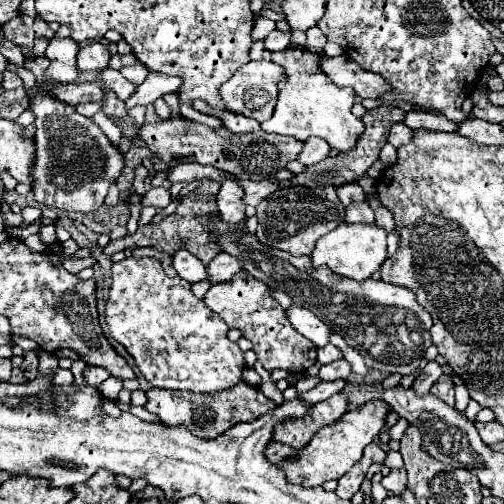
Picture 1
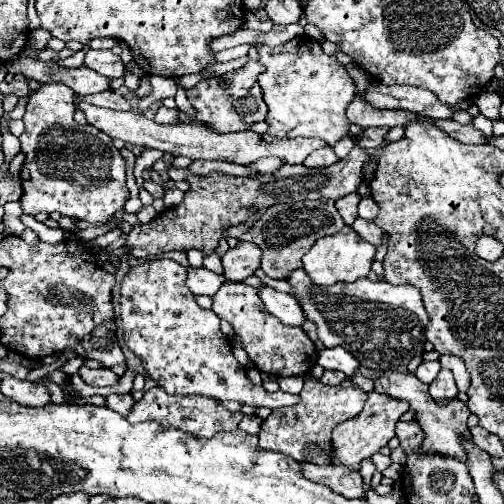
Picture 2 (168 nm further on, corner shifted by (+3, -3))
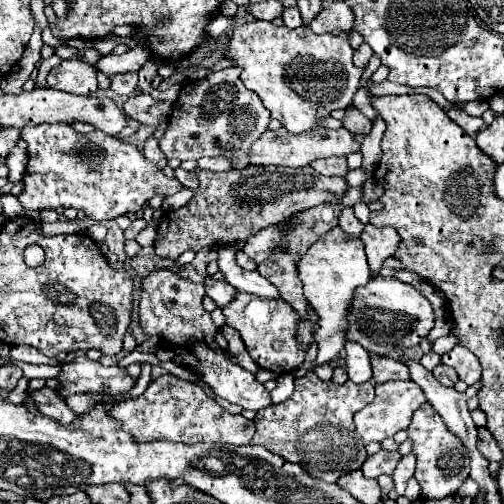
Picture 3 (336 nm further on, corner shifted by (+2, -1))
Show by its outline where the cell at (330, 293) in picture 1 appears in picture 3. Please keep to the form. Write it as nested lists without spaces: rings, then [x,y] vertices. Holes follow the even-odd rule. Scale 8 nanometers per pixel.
[[[373,276],[367,286],[355,290],[347,316],[349,326],[345,338],[361,344],[369,354],[379,356],[399,356],[401,350],[419,346],[433,328],[433,308],[429,300],[411,284],[383,276]]]

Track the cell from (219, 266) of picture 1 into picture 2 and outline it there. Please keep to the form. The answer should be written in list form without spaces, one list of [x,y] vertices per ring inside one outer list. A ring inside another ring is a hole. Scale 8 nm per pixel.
[[[238,242],[222,258],[226,280],[228,282],[240,282],[240,280],[252,276],[252,272],[256,268],[260,268],[260,258],[262,258],[262,252],[256,244]]]

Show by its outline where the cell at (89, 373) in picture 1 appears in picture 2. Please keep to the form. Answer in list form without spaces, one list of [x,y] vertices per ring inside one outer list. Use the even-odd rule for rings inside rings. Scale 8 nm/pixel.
[[[82,366],[78,370],[78,374],[82,376],[82,380],[88,384],[88,386],[114,386],[118,384],[120,376],[116,376],[112,370],[108,368],[100,368],[100,370],[92,370],[88,366]]]

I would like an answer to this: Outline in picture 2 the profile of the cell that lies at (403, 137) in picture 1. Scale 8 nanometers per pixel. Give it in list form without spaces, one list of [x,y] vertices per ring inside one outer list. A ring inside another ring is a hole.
[[[380,126],[380,128],[364,128],[364,132],[358,134],[356,140],[360,140],[360,146],[362,148],[378,148],[378,146],[382,146],[386,132],[388,132],[386,126]]]

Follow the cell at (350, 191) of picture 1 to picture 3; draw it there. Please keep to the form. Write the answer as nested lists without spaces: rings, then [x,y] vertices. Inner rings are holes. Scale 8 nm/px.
[[[347,206],[347,208],[341,210],[341,214],[339,214],[339,226],[341,226],[347,234],[351,234],[351,236],[359,236],[361,230],[363,230],[363,224],[359,222],[359,218],[355,216],[355,212],[353,212],[351,206]]]

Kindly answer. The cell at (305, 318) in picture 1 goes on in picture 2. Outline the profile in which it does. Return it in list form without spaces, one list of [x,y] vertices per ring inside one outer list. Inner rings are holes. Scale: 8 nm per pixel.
[[[262,284],[258,288],[258,296],[262,298],[266,310],[270,314],[274,314],[280,322],[288,324],[288,326],[302,326],[304,322],[304,312],[300,308],[300,304],[290,296],[290,294],[284,294],[284,292],[278,292],[266,284]]]

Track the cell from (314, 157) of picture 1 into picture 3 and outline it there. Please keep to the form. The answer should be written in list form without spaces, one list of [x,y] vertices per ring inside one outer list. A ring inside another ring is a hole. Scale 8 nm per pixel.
[[[331,156],[331,158],[319,158],[313,160],[311,168],[323,176],[345,176],[347,174],[347,160],[343,156]]]

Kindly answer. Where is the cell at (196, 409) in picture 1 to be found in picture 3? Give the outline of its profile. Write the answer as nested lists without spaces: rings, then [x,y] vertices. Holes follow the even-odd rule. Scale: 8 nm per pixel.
[[[163,374],[161,378],[153,380],[139,398],[123,400],[107,408],[111,410],[113,418],[117,418],[123,424],[123,430],[133,434],[139,442],[169,440],[169,442],[183,442],[183,444],[221,442],[233,446],[247,446],[255,434],[253,420],[247,420],[241,414],[237,416],[229,414],[215,400],[207,398],[201,386],[193,382],[185,382],[171,374]]]

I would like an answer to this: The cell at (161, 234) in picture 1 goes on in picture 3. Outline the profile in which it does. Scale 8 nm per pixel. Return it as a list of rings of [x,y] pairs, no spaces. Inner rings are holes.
[[[247,166],[243,170],[211,172],[195,170],[199,188],[189,204],[179,210],[163,212],[157,236],[155,254],[161,258],[179,258],[187,248],[199,250],[203,246],[233,244],[245,240],[255,232],[273,226],[295,212],[305,208],[331,202],[337,204],[347,192],[345,176],[321,176],[311,166],[303,168],[281,168],[281,166]]]

